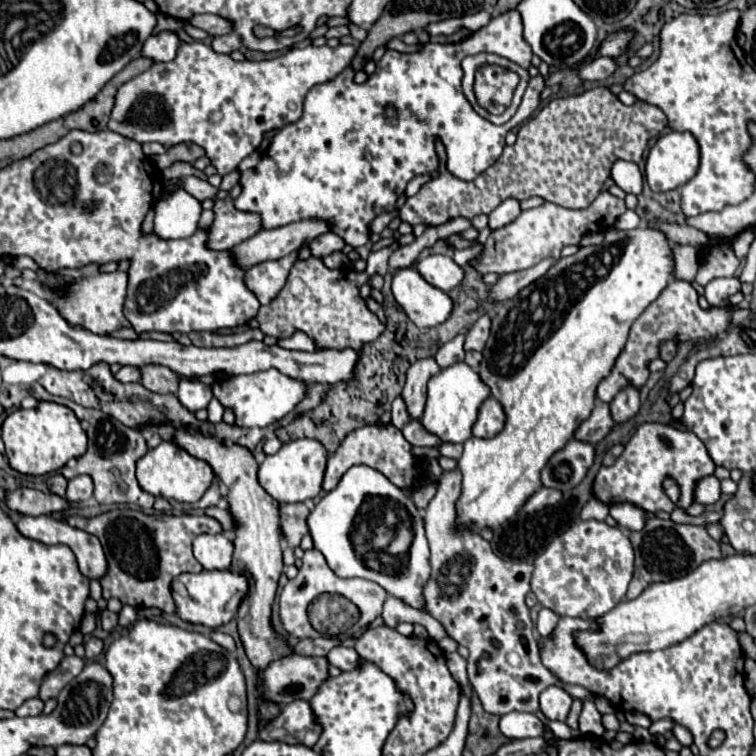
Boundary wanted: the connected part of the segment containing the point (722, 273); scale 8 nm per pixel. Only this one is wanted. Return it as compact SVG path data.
M713 245L705 251L705 255L701 253L701 257L703 263L695 277L699 285L707 285L711 279L717 277L731 277L739 267L739 259L733 255L731 245Z

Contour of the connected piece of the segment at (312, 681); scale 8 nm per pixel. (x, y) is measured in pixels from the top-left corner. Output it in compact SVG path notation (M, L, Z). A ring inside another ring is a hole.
M289 655L273 661L261 675L265 697L287 705L295 699L309 701L329 679L329 661L325 657Z

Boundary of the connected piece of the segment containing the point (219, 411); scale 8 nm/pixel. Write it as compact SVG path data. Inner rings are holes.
M213 399L213 401L207 405L207 411L209 411L209 421L211 421L211 423L217 423L217 421L223 419L223 411L225 411L225 407L221 405L219 399Z

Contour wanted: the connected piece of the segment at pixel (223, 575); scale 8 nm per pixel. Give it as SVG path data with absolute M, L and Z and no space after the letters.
M201 571L201 573L181 573L173 579L173 601L177 605L177 615L195 625L205 625L211 629L217 629L225 623L229 623L235 617L235 605L229 605L231 599L239 593L247 593L247 579L239 573L225 571Z

